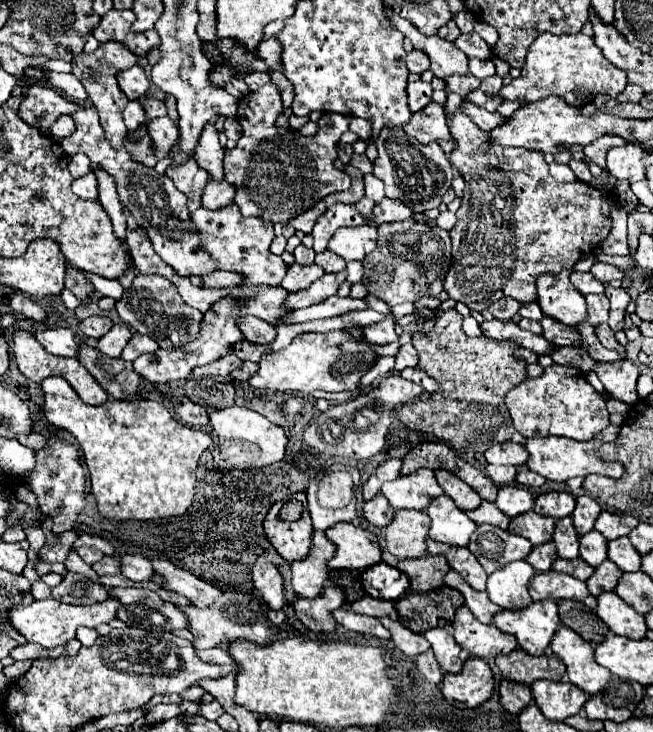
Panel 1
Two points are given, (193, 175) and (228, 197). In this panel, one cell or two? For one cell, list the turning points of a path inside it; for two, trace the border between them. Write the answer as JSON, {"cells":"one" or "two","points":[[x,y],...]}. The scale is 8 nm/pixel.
{"cells":"two","points":[[201,207],[200,200],[203,192],[203,187],[206,187],[206,184],[208,183],[208,180],[211,177]]}

